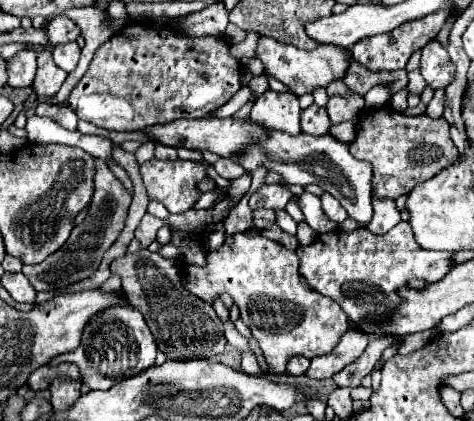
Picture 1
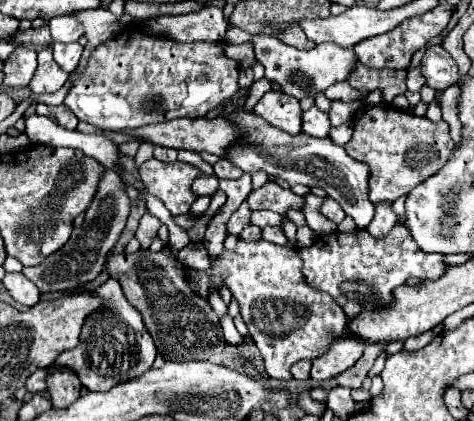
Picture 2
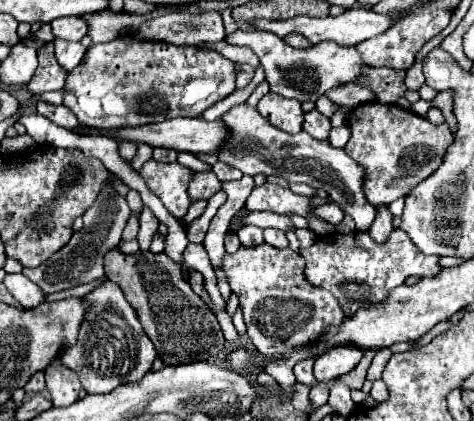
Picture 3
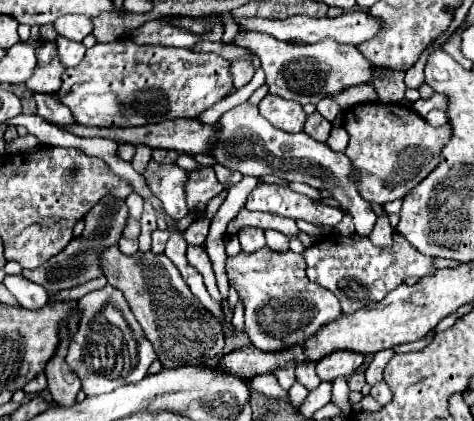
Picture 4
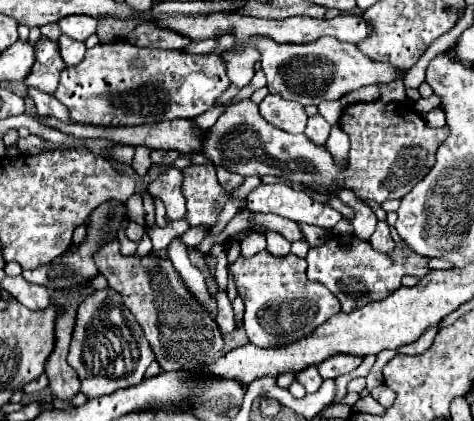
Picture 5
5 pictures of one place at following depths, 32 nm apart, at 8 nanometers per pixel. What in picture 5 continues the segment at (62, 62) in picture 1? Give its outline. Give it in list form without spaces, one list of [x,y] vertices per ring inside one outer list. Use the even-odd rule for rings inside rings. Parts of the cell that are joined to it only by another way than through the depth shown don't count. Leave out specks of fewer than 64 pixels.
[[[62,34],[58,38],[58,46],[60,46],[60,56],[66,66],[76,66],[84,58],[84,52],[86,52],[84,42],[76,42],[76,40]]]

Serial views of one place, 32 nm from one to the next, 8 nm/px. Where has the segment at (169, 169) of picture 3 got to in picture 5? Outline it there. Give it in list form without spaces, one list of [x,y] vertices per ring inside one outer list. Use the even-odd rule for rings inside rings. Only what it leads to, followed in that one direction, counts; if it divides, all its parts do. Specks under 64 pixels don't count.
[[[166,168],[158,174],[156,180],[148,184],[148,192],[154,198],[160,198],[166,206],[166,214],[170,220],[178,220],[186,216],[186,200],[182,194],[182,180],[184,172],[180,168]]]

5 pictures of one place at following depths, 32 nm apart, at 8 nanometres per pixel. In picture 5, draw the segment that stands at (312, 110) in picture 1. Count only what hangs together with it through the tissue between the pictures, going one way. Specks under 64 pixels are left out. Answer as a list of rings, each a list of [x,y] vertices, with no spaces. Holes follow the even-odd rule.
[[[314,114],[314,116],[308,118],[308,124],[306,124],[304,134],[308,134],[308,138],[314,140],[316,144],[326,144],[328,134],[330,134],[330,128],[332,126],[320,114]]]

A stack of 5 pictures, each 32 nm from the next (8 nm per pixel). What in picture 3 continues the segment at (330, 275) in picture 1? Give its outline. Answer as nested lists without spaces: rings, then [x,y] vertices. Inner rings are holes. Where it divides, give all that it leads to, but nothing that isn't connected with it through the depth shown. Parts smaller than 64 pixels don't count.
[[[394,228],[384,244],[374,242],[368,232],[328,234],[316,238],[310,248],[302,248],[300,256],[306,260],[304,274],[310,284],[334,294],[346,316],[356,314],[360,308],[380,304],[388,298],[394,286],[404,284],[406,278],[432,278],[440,274],[440,256],[422,254],[402,228]]]

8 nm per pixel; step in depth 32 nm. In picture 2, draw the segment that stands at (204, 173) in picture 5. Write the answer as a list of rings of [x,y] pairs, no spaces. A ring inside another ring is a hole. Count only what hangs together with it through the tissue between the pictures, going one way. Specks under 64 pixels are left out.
[[[200,176],[198,180],[196,180],[196,184],[192,184],[192,188],[194,188],[194,192],[198,194],[198,196],[202,196],[202,194],[214,194],[216,190],[218,190],[218,180],[216,180],[216,176]]]

